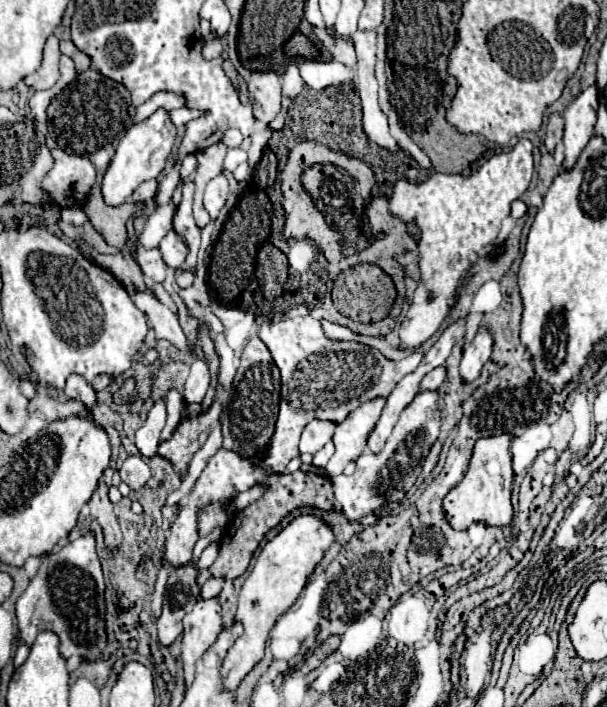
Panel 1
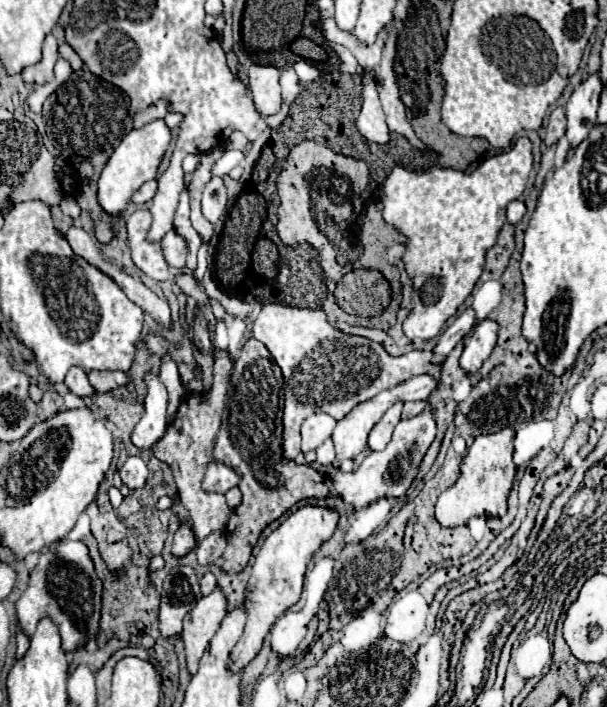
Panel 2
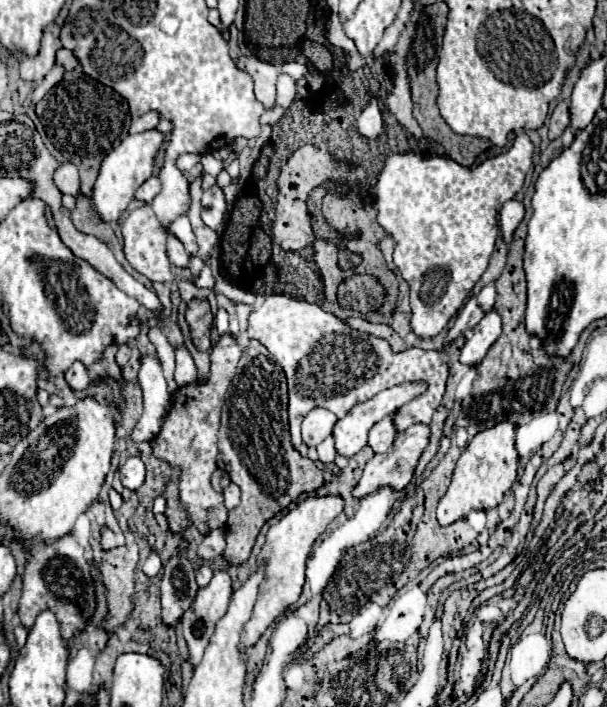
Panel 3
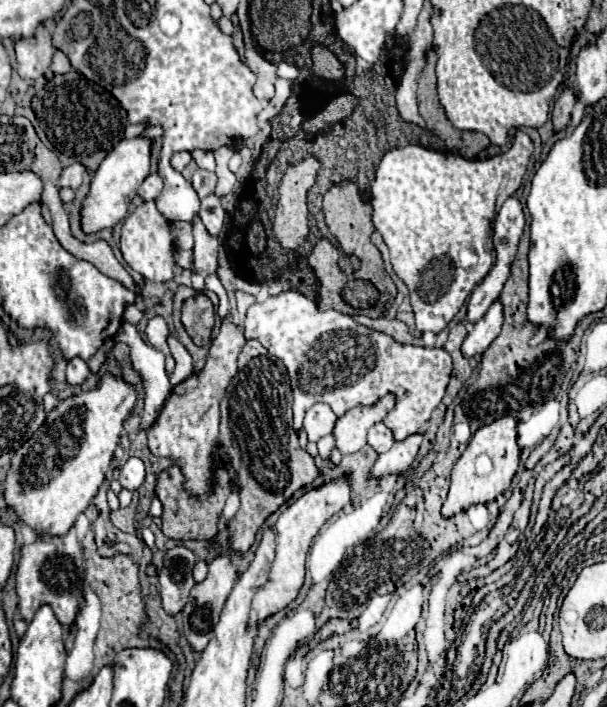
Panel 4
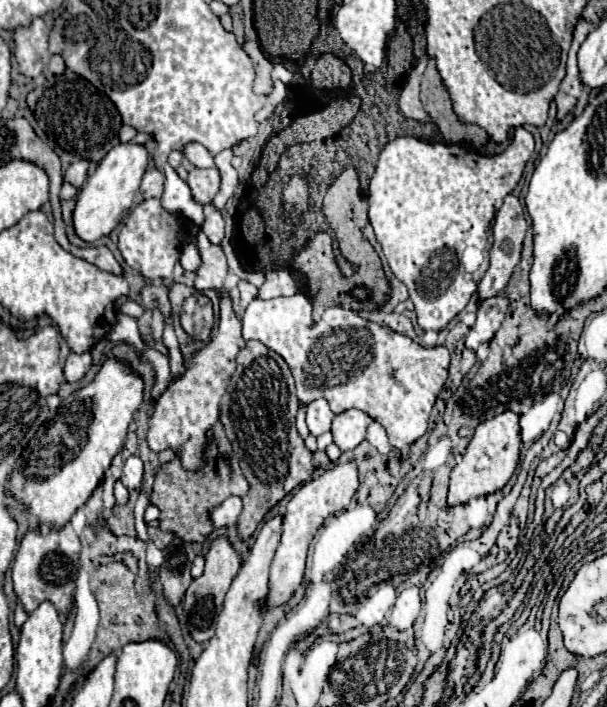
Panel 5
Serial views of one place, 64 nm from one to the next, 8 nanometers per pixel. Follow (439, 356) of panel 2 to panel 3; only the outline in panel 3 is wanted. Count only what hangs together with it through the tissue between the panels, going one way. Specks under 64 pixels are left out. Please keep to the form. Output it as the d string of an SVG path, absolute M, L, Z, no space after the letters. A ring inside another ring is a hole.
M474 294L474 296L466 302L464 310L458 314L458 318L456 318L456 322L454 322L454 328L452 328L452 330L448 332L448 336L446 336L446 344L448 344L450 340L454 340L458 334L462 334L462 332L466 332L466 330L472 330L472 328L482 320L484 314L486 314L486 312L484 312L484 308L480 306L478 296Z

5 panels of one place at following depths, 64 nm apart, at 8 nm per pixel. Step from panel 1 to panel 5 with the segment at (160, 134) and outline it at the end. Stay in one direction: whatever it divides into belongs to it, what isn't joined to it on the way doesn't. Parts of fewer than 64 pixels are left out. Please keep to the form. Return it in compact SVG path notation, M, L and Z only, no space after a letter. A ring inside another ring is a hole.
M116 144L98 164L98 168L88 176L86 184L82 186L76 208L72 212L74 230L80 240L84 242L96 242L102 236L108 236L128 214L136 190L140 188L142 174L148 164L148 152L142 146L134 144Z

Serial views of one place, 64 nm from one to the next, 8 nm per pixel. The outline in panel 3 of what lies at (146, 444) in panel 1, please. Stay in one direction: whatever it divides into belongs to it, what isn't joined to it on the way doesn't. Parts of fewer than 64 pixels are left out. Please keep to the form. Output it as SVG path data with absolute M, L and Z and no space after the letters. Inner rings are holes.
M140 354L138 362L138 384L144 392L144 412L132 432L132 438L136 442L142 442L152 440L158 434L158 428L162 426L162 416L170 406L170 392L162 376L162 364L156 356Z

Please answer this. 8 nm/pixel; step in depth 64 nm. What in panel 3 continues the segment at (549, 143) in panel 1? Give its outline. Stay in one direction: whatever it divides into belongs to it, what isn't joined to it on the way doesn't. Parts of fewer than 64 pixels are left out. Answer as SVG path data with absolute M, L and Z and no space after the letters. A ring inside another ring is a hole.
M562 100L562 102L558 102L558 106L554 108L554 112L550 116L550 132L548 132L550 140L562 136L562 132L568 124L570 124L570 106L568 106L568 102Z

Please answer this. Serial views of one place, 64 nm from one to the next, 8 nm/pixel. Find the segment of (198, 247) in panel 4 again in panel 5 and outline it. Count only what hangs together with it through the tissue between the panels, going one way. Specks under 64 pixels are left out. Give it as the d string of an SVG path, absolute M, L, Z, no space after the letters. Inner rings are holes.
M200 232L198 236L200 252L202 252L202 268L196 272L196 288L212 288L220 294L220 326L216 336L206 344L206 348L194 352L192 356L184 356L184 372L176 380L168 384L162 396L156 400L156 410L150 420L148 430L148 446L154 452L174 448L184 468L198 468L202 464L202 448L206 444L206 432L218 420L218 404L226 392L226 386L236 372L236 356L244 348L242 338L242 322L232 310L232 298L228 288L224 286L226 280L226 256L222 248L214 248Z

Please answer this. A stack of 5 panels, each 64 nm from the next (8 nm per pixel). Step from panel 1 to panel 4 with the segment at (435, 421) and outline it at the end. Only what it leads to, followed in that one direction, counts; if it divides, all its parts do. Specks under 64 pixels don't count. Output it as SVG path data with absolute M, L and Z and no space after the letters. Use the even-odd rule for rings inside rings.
M410 436L410 440L402 440L402 444L394 442L394 446L388 452L378 456L378 460L372 468L372 474L376 478L388 476L392 472L404 474L410 468L412 460L416 458L420 444L422 444L422 436Z

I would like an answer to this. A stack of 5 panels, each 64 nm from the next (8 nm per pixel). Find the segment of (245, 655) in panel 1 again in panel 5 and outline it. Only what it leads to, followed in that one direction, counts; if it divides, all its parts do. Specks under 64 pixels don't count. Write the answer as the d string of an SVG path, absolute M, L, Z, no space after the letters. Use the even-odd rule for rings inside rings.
M348 460L348 462L342 462L342 464L326 470L322 476L312 478L312 482L304 482L298 488L298 492L294 492L294 496L288 502L286 512L284 512L282 540L280 540L280 546L278 546L272 566L270 566L270 592L266 598L268 606L270 604L284 604L296 592L296 588L302 584L304 562L306 562L306 552L308 552L310 540L314 538L316 530L322 526L322 522L330 514L334 514L350 504L358 486L360 486L358 466L354 460Z

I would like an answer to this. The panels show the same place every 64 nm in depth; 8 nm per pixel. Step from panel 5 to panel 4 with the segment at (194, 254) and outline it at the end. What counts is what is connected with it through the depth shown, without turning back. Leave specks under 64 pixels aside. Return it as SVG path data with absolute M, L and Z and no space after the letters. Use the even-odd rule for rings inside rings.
M176 248L174 258L176 258L176 264L178 264L180 268L192 268L194 252L192 252L192 250L180 250L180 248Z

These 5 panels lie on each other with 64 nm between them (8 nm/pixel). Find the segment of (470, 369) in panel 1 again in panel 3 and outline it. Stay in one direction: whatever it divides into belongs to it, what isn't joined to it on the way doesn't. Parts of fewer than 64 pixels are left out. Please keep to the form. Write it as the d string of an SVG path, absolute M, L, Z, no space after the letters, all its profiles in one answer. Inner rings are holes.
M490 310L466 336L466 344L460 354L460 362L464 364L478 364L488 348L498 340L502 332L502 318L496 310Z

